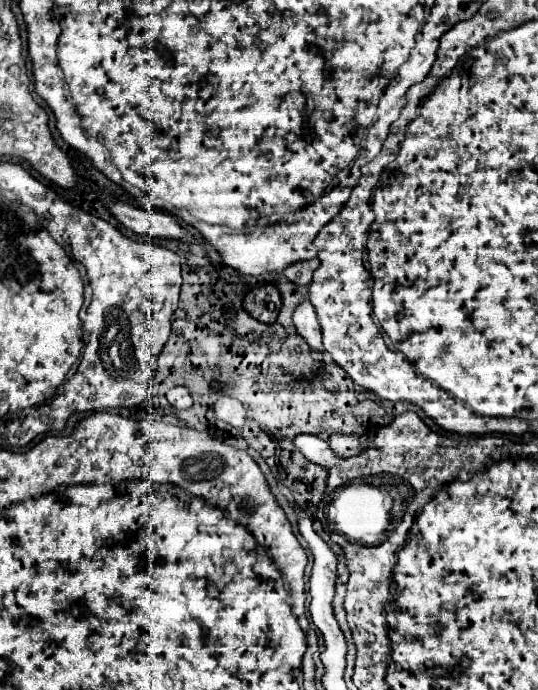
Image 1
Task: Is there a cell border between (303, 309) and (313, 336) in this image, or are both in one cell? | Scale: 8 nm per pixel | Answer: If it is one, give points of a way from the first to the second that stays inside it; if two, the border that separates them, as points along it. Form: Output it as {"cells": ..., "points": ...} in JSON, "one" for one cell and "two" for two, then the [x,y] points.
{"cells":"one","points":[[308,323]]}

